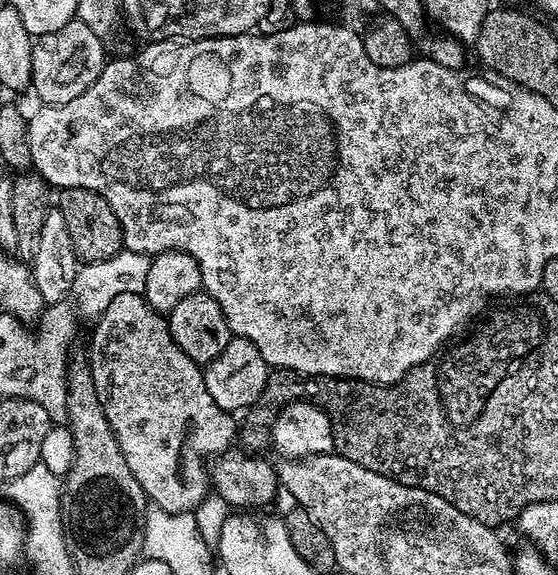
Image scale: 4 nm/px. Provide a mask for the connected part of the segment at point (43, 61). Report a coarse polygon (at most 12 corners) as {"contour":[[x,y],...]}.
{"contour":[[78,19],[33,41],[31,89],[43,105],[77,99],[105,46]]}

